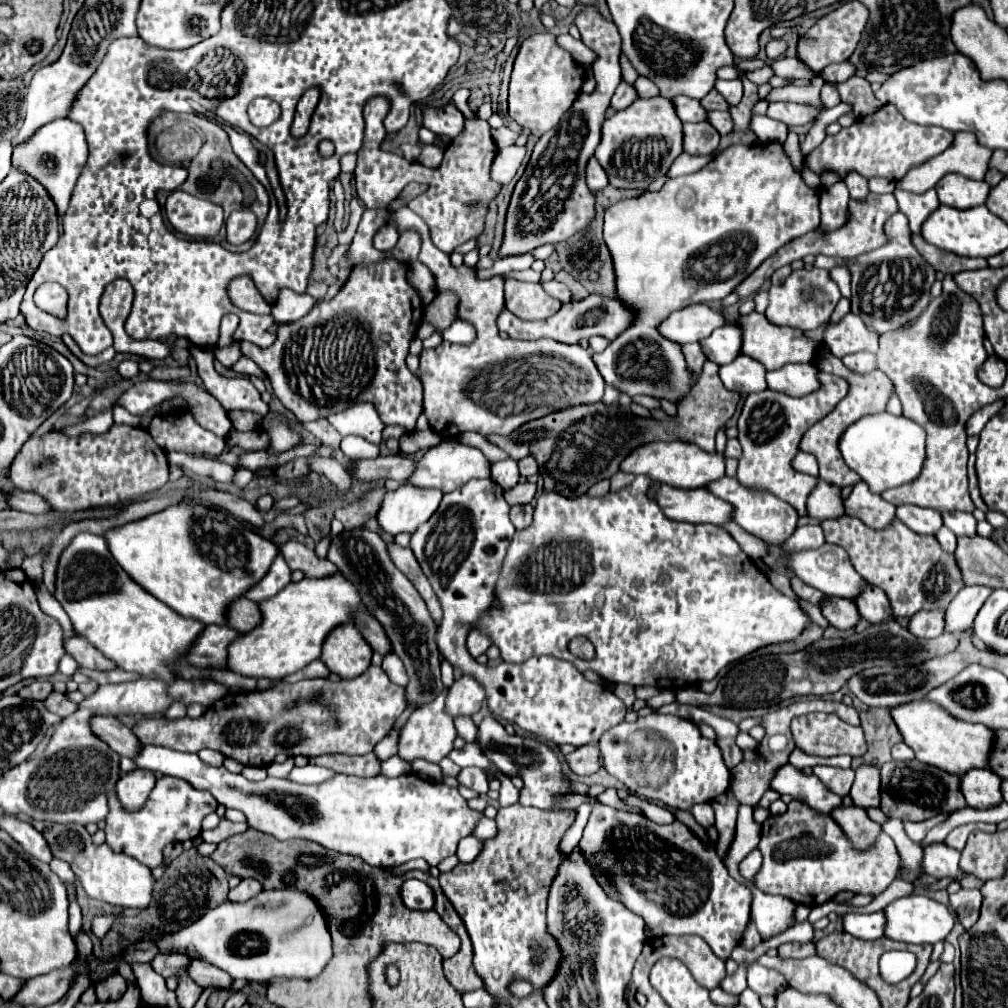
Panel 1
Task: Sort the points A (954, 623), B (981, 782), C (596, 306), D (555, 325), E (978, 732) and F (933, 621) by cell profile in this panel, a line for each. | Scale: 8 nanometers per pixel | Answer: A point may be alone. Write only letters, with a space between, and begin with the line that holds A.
A
B
C D
E
F

